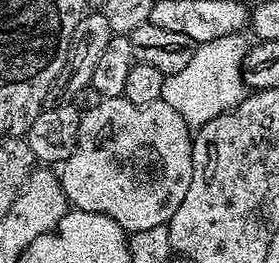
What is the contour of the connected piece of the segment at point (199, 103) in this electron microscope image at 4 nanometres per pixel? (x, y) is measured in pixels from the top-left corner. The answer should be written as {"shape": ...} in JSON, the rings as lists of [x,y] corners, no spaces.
{"shape":[[[241,33],[220,36],[220,40],[203,42],[180,72],[166,76],[161,101],[171,106],[175,114],[184,116],[186,125],[197,128],[216,116],[237,106],[244,97],[242,61],[246,58],[248,42]]]}

